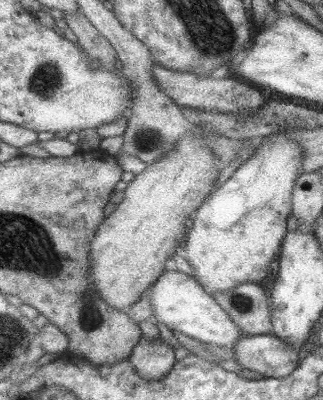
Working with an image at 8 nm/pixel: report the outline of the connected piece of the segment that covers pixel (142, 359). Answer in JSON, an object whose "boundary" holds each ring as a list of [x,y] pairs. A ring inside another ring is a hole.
{"boundary":[[[140,338],[128,359],[141,377],[153,381],[165,377],[172,370],[176,364],[174,351],[174,347],[162,338],[158,340]]]}

